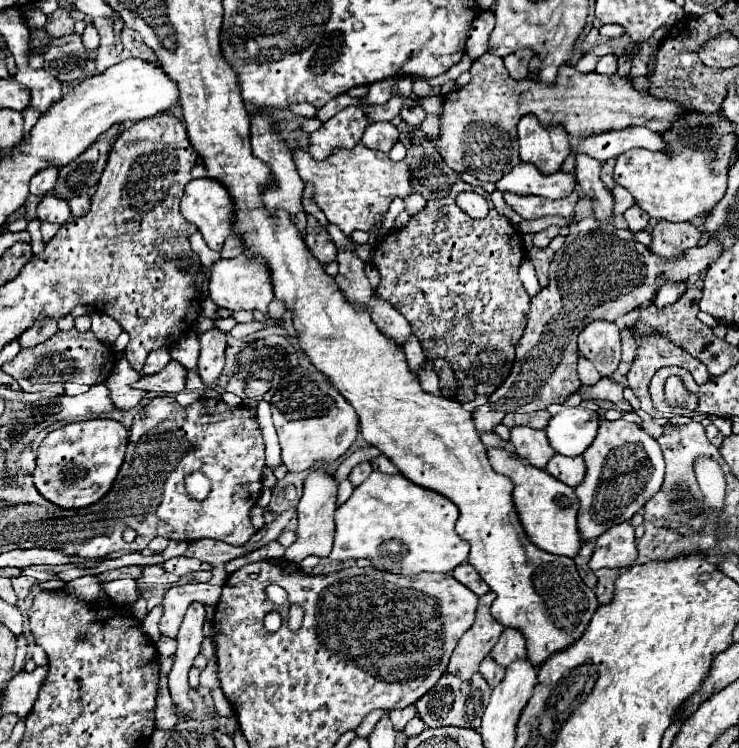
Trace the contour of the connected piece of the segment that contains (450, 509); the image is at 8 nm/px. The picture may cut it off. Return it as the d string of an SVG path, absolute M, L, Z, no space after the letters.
M372 471L370 477L354 489L350 499L336 509L336 535L330 559L366 557L376 569L400 575L422 571L450 573L456 565L464 563L470 553L470 545L454 531L456 519L458 507L444 495L412 483L402 473L386 475Z

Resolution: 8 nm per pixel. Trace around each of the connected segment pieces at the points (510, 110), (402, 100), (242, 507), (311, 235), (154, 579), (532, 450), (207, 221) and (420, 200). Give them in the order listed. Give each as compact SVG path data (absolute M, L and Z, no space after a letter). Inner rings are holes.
M484 53L474 61L470 69L472 81L444 97L440 115L440 155L448 167L454 171L466 169L480 181L498 181L514 163L520 161L516 123L526 113L536 115L542 125L564 125L572 137L586 135L586 131L610 131L628 125L642 125L662 133L672 127L678 115L686 113L686 109L678 103L674 105L664 99L654 99L648 93L634 91L626 77L580 73L566 63L558 69L556 81L546 85L536 79L540 65L542 59L534 55L528 77L514 81L500 57Z
M394 95L388 103L384 105L368 105L362 107L366 111L366 115L370 117L370 121L392 121L402 107L418 107L420 103L412 97L402 97L402 95Z
M158 397L134 417L126 457L112 487L130 487L134 499L138 499L138 515L130 515L136 525L136 539L166 537L174 541L192 541L208 537L230 545L244 545L250 535L256 533L248 513L260 497L262 467L264 441L256 419L246 405L228 407L224 401L196 401L190 407L180 407L174 397ZM192 471L202 471L212 481L210 495L204 501L190 499L184 489L184 477Z
M308 215L308 235L306 235L306 245L312 251L312 255L320 261L320 263L330 263L336 259L338 249L334 247L334 243L330 241L330 235L326 231L326 227L322 227L312 215Z
M148 565L142 569L142 577L136 577L134 579L138 587L144 587L144 585L164 585L164 587L170 587L178 581L176 575L168 573L164 567L160 565Z
M512 427L510 429L510 441L516 447L516 455L524 457L530 465L544 469L548 459L556 453L542 429L532 429L532 427Z
M210 177L192 179L184 189L180 209L182 209L182 215L198 227L198 231L202 233L208 247L214 251L222 251L226 237L230 237L232 229L234 229L234 199L230 197L228 189Z
M412 193L412 195L404 197L404 203L406 203L406 213L414 215L414 213L418 213L426 205L426 199L420 193Z

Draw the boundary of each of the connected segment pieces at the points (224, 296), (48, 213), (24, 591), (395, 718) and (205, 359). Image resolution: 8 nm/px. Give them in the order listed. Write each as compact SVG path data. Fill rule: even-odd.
M244 249L234 259L218 259L210 265L210 297L216 305L228 307L232 311L238 309L258 309L266 313L268 303L274 299L272 289L272 275L268 271L266 259L260 255L250 255L250 249Z
M44 195L42 201L38 203L38 219L62 225L70 219L70 207L56 195Z
M14 577L14 579L11 579L11 582L14 591L16 591L16 595L18 595L18 599L28 597L30 591L32 591L32 587L36 585L36 581L30 579L30 577Z
M406 707L406 709L394 709L390 711L390 721L396 731L402 731L406 723L416 715L416 707Z
M210 329L200 335L200 359L198 373L204 385L214 387L222 367L224 367L224 349L226 349L226 333L220 329Z

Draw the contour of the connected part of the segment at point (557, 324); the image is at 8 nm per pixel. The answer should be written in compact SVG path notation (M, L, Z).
M602 225L588 235L572 235L572 233L566 235L562 249L558 249L552 257L548 285L542 287L540 293L530 299L526 327L516 345L516 359L510 369L510 375L490 395L490 401L486 405L472 411L472 419L478 433L492 431L494 425L498 425L506 413L530 413L530 411L546 409L552 403L564 403L580 387L580 379L576 373L576 363L578 363L576 339L578 339L578 333L588 323L596 319L616 321L618 317L626 315L640 303L650 301L654 297L654 291L664 283L664 279L686 281L688 275L706 271L708 265L718 259L718 255L722 255L722 243L716 237L710 237L708 243L702 247L694 247L686 251L686 255L680 259L666 261L666 259L658 259L654 253L648 251L648 247L638 243L628 229L616 229L614 225Z

